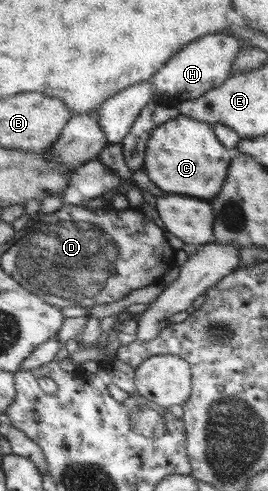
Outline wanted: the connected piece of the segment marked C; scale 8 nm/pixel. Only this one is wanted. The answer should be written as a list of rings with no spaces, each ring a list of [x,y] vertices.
[[[180,114],[153,128],[146,143],[143,168],[151,181],[167,194],[185,194],[203,200],[219,195],[235,155],[217,139],[213,125]]]

